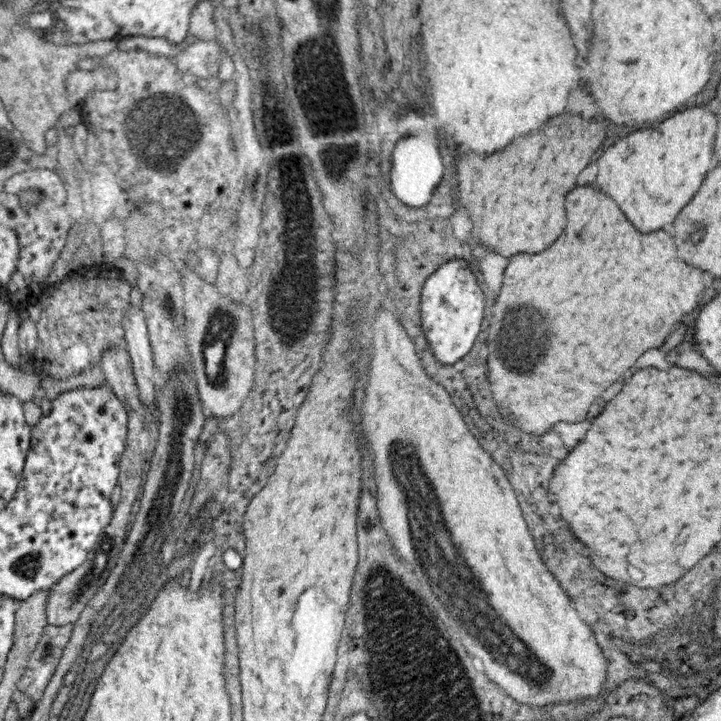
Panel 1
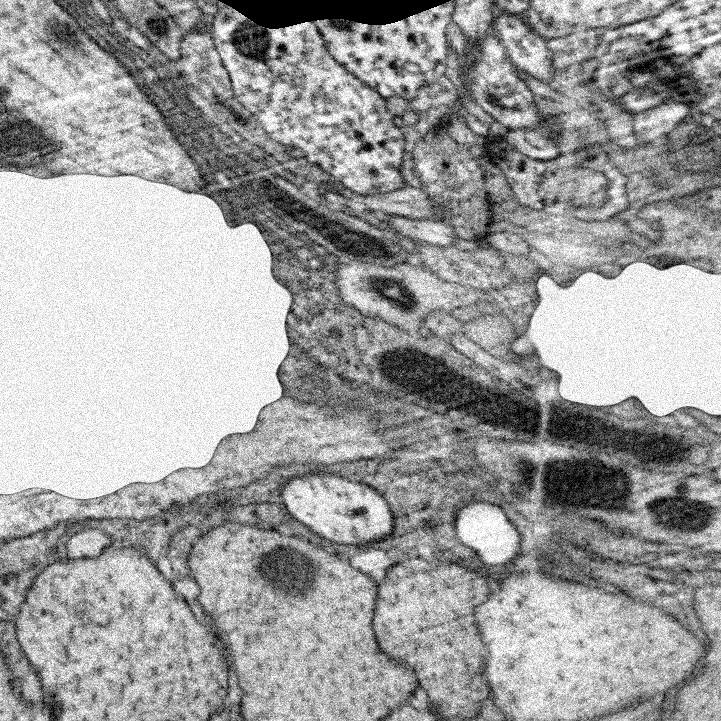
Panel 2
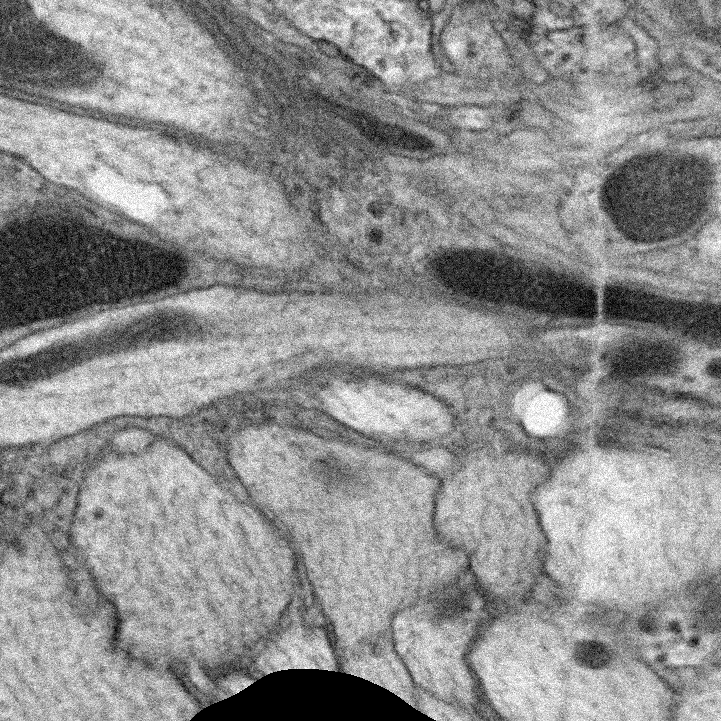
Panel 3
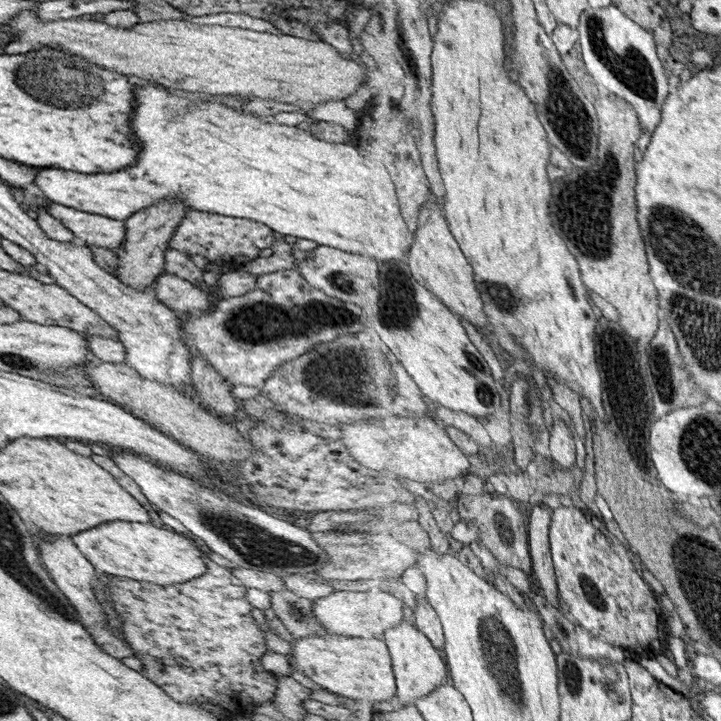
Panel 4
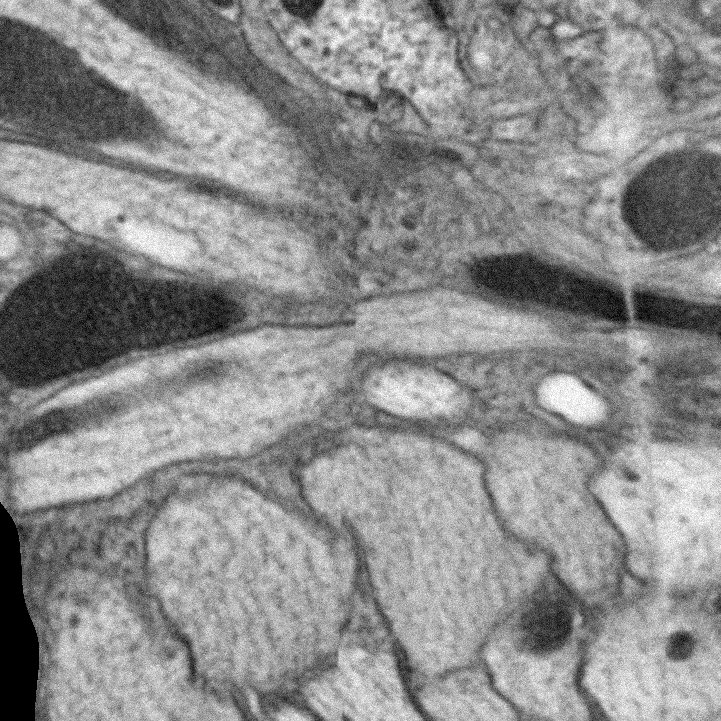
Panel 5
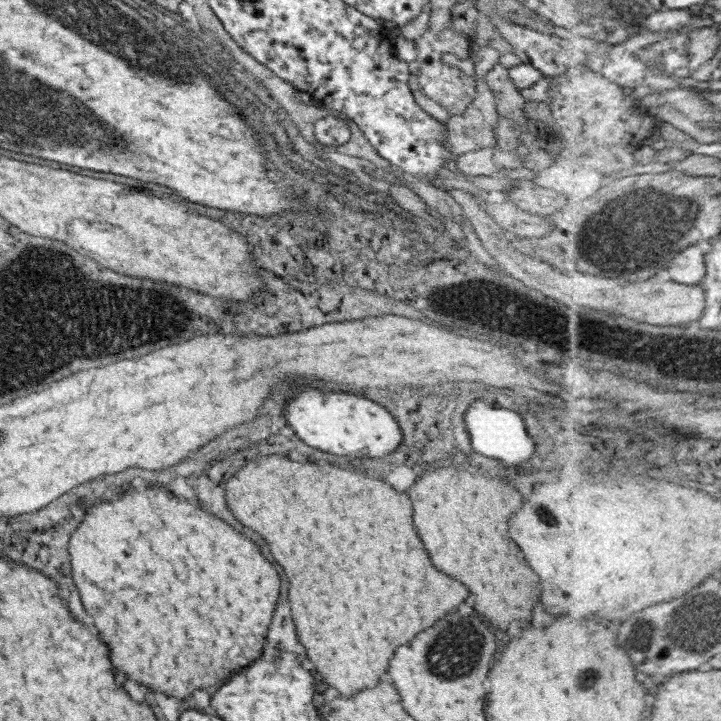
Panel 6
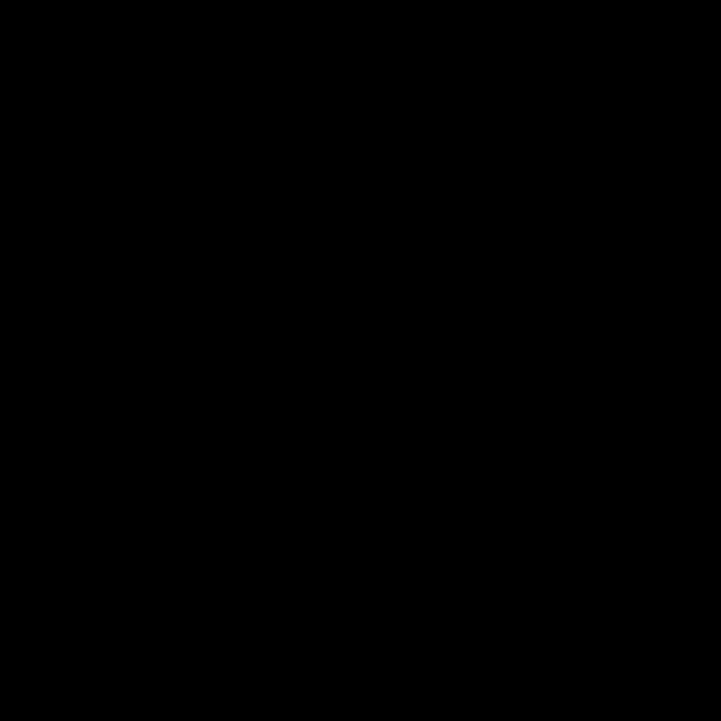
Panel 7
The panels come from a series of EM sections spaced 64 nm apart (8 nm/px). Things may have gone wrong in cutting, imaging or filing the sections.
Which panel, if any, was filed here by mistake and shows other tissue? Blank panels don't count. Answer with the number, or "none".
4

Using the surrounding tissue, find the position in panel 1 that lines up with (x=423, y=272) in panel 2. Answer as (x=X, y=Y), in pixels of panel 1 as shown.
(x=181, y=323)

